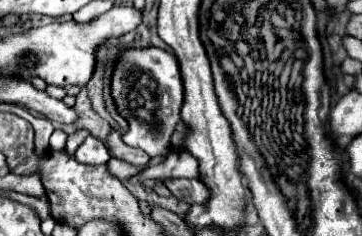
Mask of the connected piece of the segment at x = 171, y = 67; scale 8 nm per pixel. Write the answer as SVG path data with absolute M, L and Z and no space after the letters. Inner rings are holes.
M131 47L121 51L111 73L111 97L117 113L129 123L123 143L145 151L149 157L171 151L171 133L175 133L181 123L179 109L183 103L183 83L173 53L159 47Z

